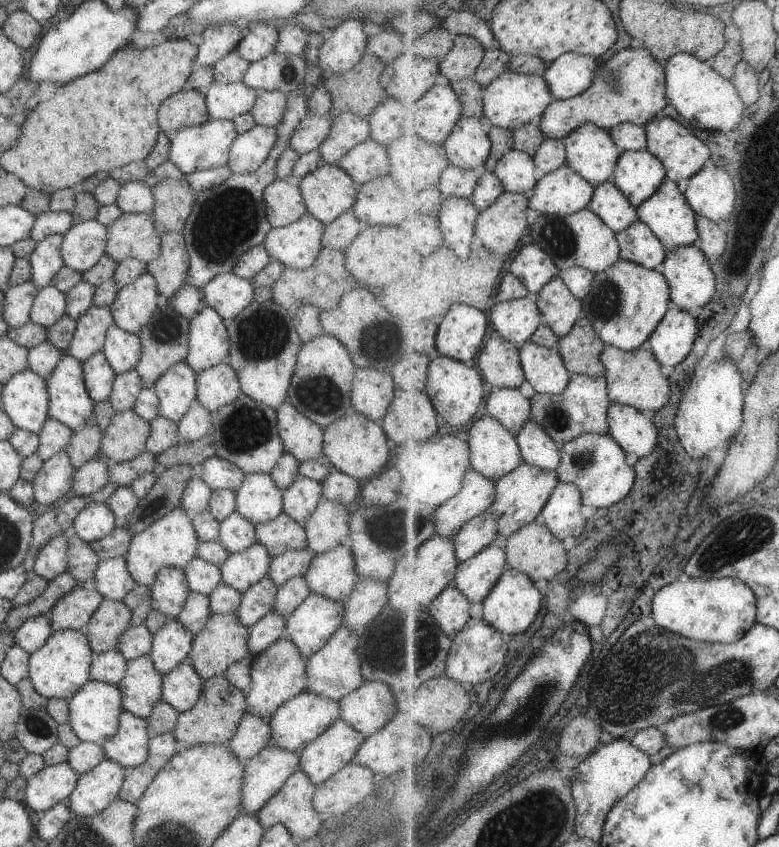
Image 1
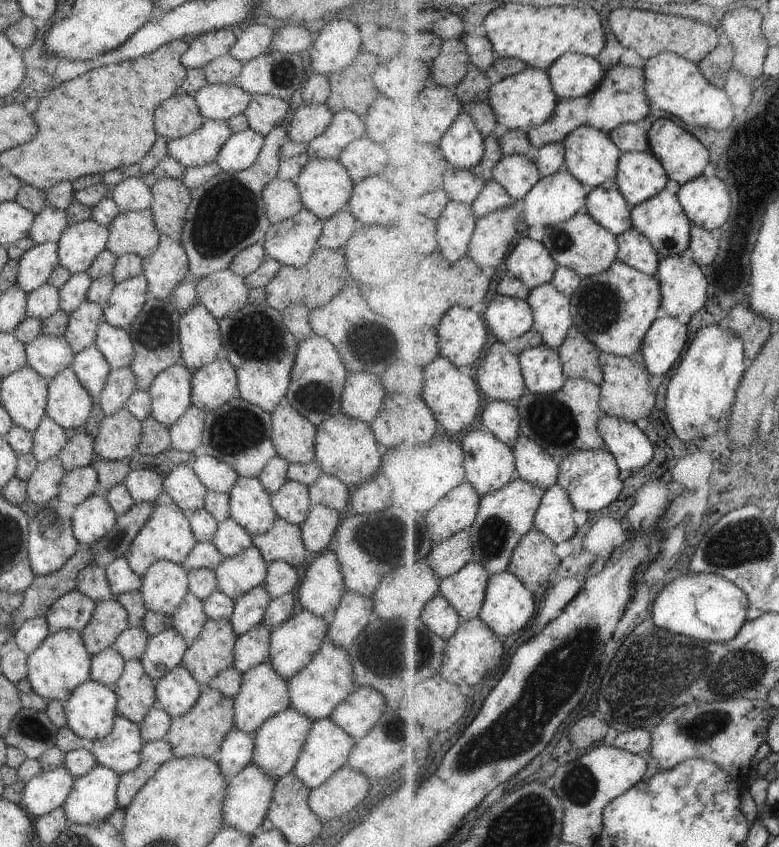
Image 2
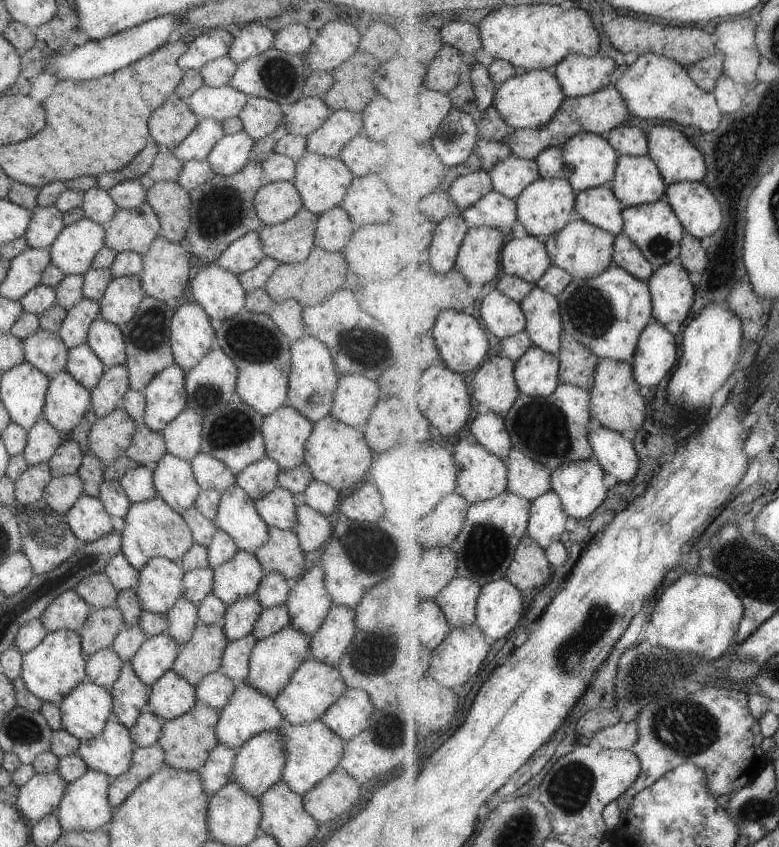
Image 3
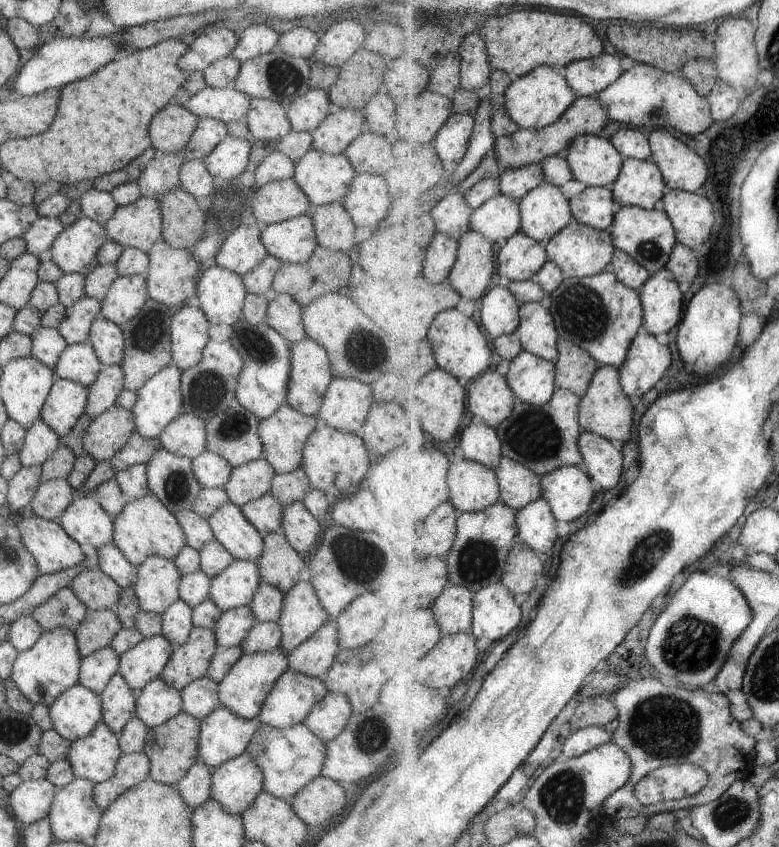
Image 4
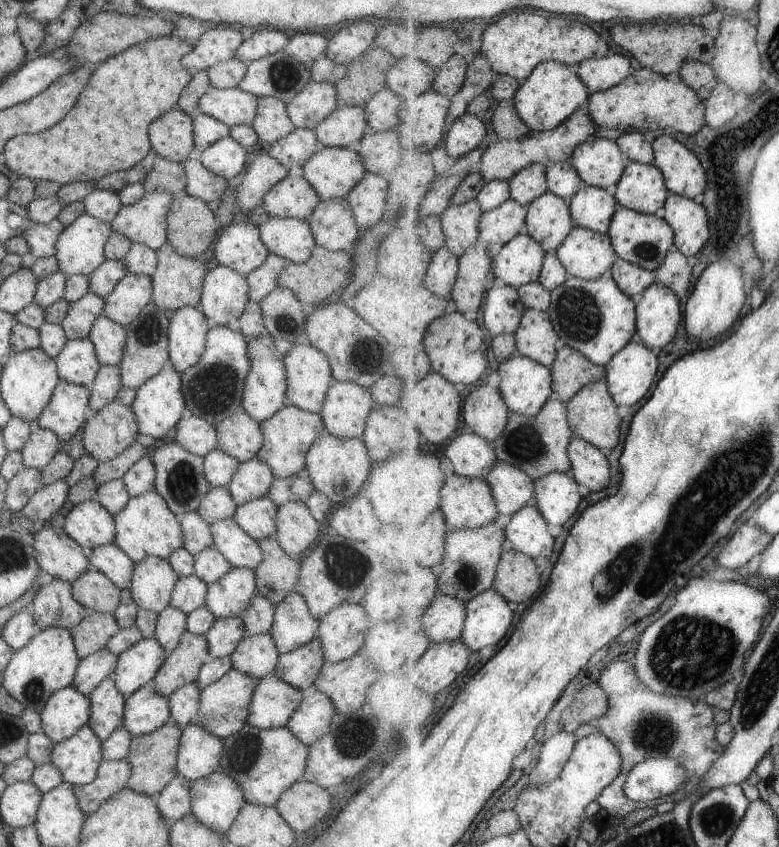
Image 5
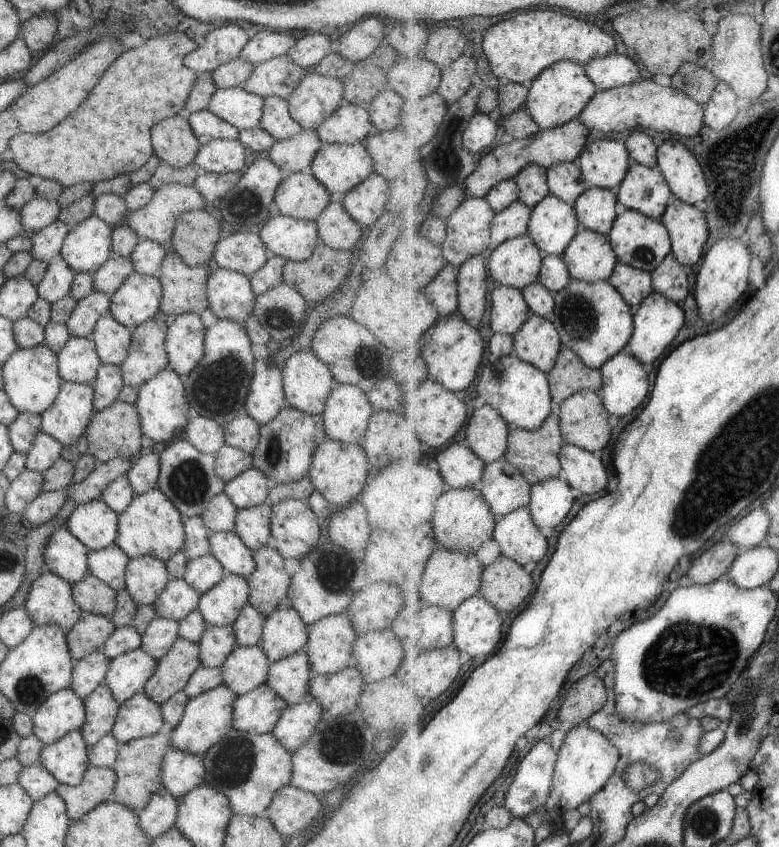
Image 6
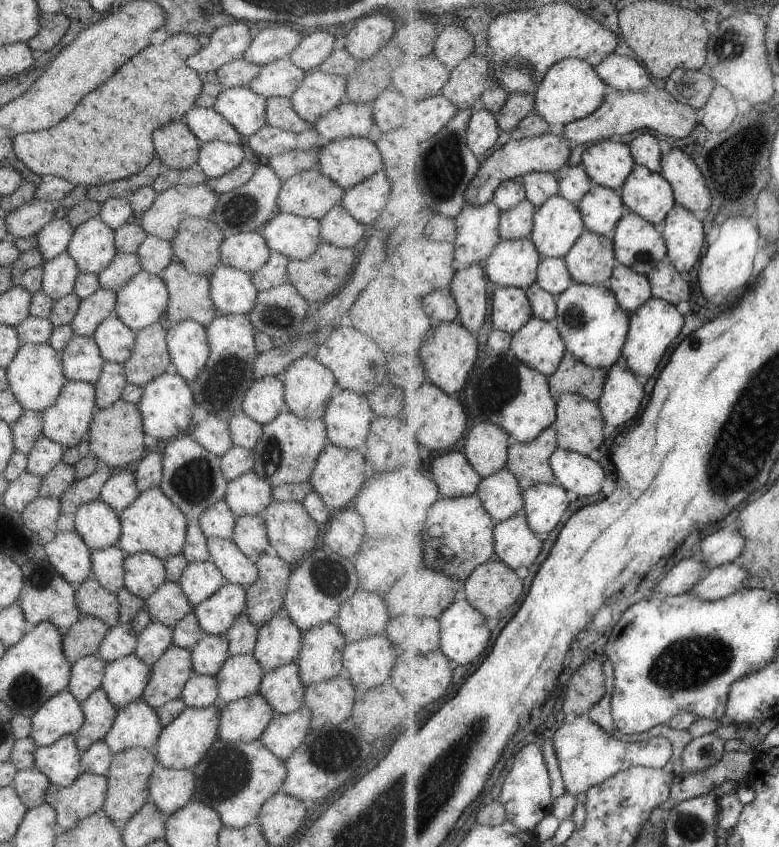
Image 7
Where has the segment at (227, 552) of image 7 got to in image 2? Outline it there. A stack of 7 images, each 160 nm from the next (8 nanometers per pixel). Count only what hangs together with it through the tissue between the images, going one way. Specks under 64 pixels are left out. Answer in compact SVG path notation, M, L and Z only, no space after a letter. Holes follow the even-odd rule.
M239 477L228 493L228 517L251 538L267 532L276 520L269 496L255 477Z

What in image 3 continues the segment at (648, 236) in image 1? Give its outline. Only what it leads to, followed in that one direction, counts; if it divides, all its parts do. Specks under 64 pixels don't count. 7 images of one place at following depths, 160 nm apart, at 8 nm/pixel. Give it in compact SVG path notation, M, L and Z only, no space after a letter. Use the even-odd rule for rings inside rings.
M625 233L617 235L614 250L614 265L619 265L643 281L654 276L654 264Z

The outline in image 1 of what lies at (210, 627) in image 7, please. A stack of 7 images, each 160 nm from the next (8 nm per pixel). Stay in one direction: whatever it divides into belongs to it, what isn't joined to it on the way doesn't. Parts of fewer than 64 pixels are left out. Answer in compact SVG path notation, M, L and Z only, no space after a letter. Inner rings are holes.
M255 542L245 550L227 556L225 562L219 566L220 582L241 594L266 577L269 562L267 550Z

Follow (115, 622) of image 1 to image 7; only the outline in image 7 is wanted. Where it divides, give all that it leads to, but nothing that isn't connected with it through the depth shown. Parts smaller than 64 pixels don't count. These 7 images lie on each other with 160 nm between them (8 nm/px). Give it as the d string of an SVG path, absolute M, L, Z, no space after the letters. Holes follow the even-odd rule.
M80 615L68 626L62 636L62 649L70 666L78 658L95 653L109 629L110 626L106 622L87 615Z

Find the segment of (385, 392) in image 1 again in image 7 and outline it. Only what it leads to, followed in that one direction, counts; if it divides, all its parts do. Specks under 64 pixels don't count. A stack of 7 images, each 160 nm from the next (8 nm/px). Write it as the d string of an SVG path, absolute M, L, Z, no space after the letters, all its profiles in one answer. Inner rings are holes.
M335 389L320 418L324 424L325 444L361 450L374 417L366 395Z

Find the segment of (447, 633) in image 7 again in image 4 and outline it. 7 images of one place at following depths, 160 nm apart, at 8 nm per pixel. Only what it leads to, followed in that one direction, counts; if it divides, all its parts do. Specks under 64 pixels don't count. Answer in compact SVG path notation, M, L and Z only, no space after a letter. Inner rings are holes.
M493 583L475 593L472 632L484 644L505 638L521 620L523 612L505 583Z

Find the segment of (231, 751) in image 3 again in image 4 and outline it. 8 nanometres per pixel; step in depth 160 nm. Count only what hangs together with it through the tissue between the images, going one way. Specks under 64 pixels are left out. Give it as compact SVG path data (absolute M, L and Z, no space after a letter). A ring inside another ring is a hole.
M195 762L185 776L173 785L183 802L192 810L210 798L212 770L203 763Z

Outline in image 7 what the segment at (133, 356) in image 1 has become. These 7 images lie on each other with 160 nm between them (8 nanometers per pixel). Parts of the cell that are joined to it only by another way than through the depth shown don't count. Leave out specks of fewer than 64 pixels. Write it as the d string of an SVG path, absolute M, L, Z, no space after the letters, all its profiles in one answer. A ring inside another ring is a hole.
M111 313L97 325L91 338L103 361L122 363L129 358L135 333Z

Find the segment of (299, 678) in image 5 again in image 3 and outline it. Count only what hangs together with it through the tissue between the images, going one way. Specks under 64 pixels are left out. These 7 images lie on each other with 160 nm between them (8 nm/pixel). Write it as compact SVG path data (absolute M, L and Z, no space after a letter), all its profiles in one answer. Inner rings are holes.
M331 605L323 624L310 635L307 657L336 666L357 632L352 608Z

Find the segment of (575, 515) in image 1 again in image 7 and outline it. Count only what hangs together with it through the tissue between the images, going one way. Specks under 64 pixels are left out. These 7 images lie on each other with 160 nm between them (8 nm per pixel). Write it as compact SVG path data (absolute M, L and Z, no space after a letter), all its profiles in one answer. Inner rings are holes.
M521 513L494 528L494 552L498 558L515 570L531 566L543 550L543 542L531 528L528 518Z

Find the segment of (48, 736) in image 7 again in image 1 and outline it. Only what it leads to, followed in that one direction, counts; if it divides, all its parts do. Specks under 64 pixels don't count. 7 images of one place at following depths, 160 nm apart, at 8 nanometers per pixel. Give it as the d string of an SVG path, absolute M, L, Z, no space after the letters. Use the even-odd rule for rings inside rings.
M88 681L79 688L67 701L67 725L79 741L87 741L97 745L111 738L117 730L117 722L121 708L121 694L117 685L109 685L98 681Z

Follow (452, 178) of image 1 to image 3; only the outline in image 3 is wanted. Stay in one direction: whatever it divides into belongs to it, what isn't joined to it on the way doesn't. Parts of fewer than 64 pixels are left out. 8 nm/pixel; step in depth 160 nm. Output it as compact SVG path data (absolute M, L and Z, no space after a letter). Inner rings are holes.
M483 169L454 180L447 192L464 212L493 190L490 172Z

